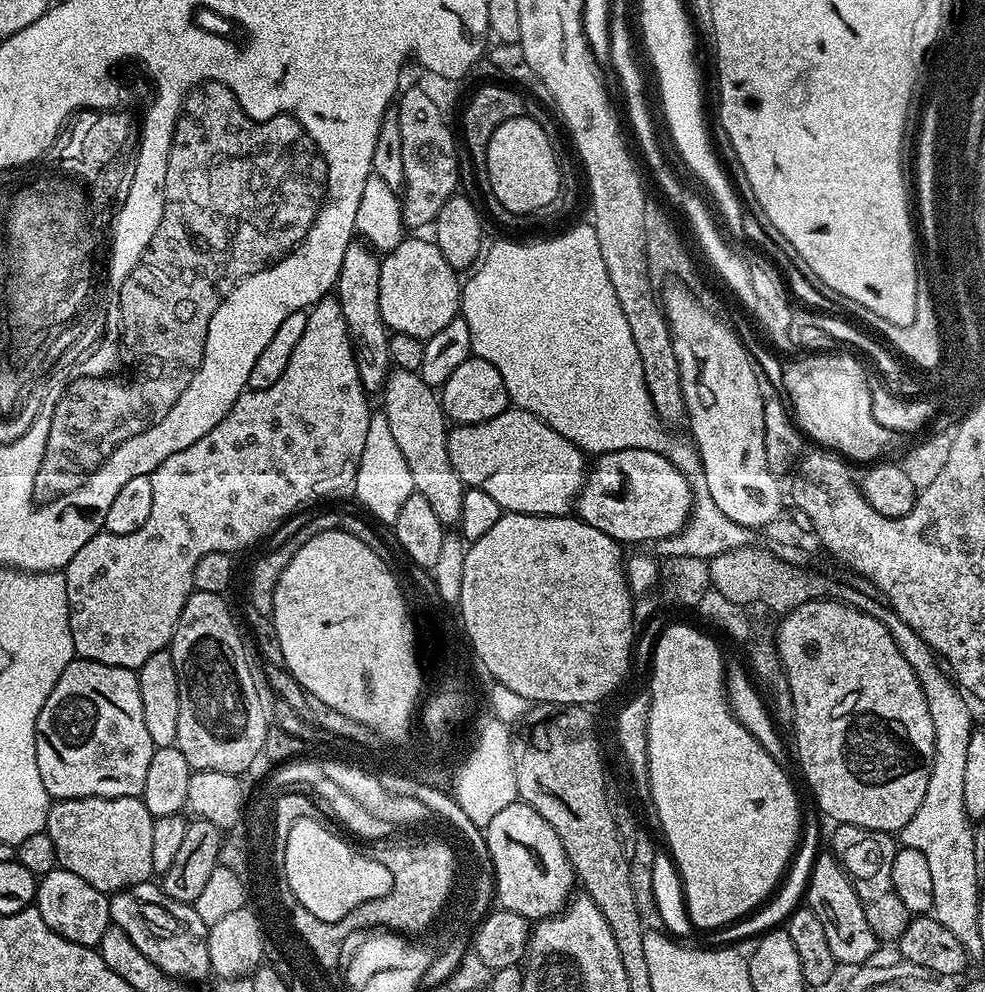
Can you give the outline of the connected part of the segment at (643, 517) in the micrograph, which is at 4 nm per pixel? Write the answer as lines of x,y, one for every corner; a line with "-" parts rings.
633,448
601,452
591,461
584,489
576,498
574,512
579,519
602,530
602,534
610,534
610,538
620,541
621,545
644,546
647,540
649,542
669,540
683,532
688,517
692,515
692,488
688,484
688,477
681,474
660,452

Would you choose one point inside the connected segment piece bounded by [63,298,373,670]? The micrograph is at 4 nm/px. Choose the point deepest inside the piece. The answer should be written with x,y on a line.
282,446

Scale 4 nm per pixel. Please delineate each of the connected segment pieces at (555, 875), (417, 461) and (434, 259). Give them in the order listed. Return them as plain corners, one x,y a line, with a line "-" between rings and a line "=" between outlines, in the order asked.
523,802
506,806
487,826
486,839
494,862
495,899
500,908
522,914
529,922
539,922
555,916
569,903
574,886
572,864
558,834
538,810
=
396,368
386,377
382,399
382,411
388,419
390,434
394,434
394,443
402,449
406,466
410,466
410,478
414,478
415,492
430,502
434,514
438,514
438,522
446,526
459,525
466,486
450,462
450,424
444,415
437,389
431,388
419,373
=
431,239
401,240
398,246
394,246
381,259
380,266
378,299
381,307
381,321
392,332
426,341
434,334
438,334
438,330
442,330
458,315
462,291
461,277
456,277
459,276
457,269
452,268
450,262
446,262
446,258
442,258
442,250
438,250
438,246

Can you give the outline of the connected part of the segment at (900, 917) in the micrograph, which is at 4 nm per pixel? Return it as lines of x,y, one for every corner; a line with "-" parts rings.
836,824
833,829
831,855
840,861
844,873
852,879
858,902
862,902
862,910
866,910
866,922
870,922
870,930
874,930
877,941
899,941
906,930
910,914
906,906
902,906
902,898
898,898
892,885
892,867
898,851
897,841
889,833
853,824

